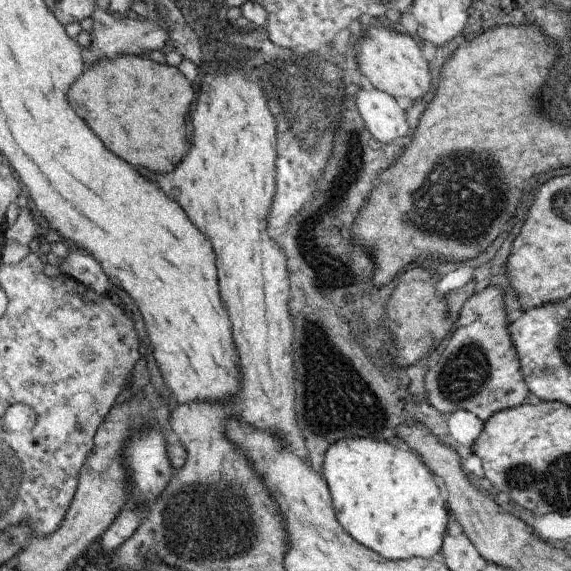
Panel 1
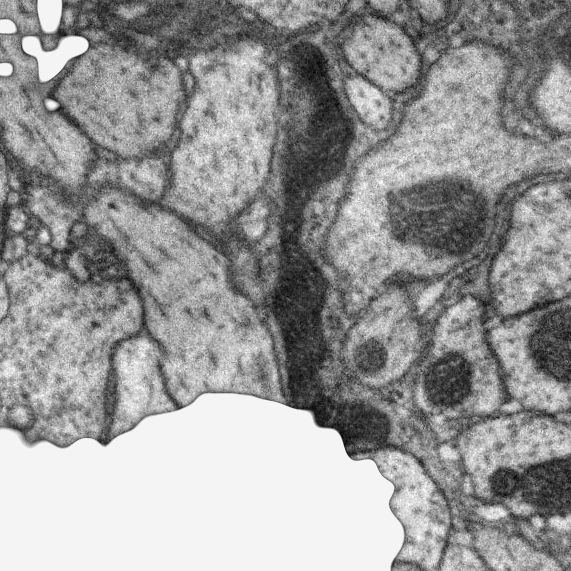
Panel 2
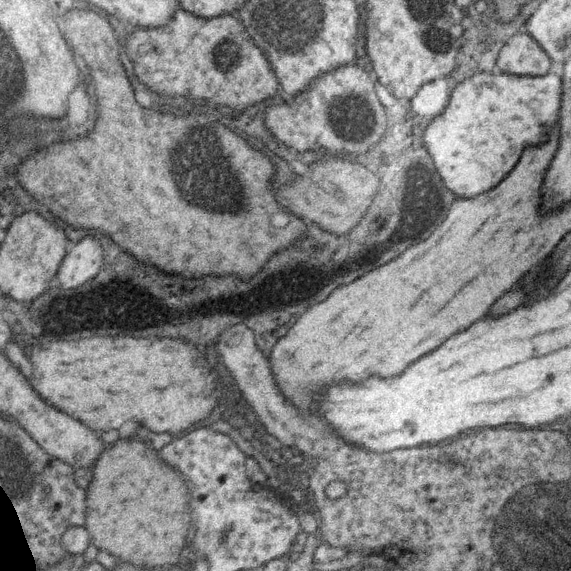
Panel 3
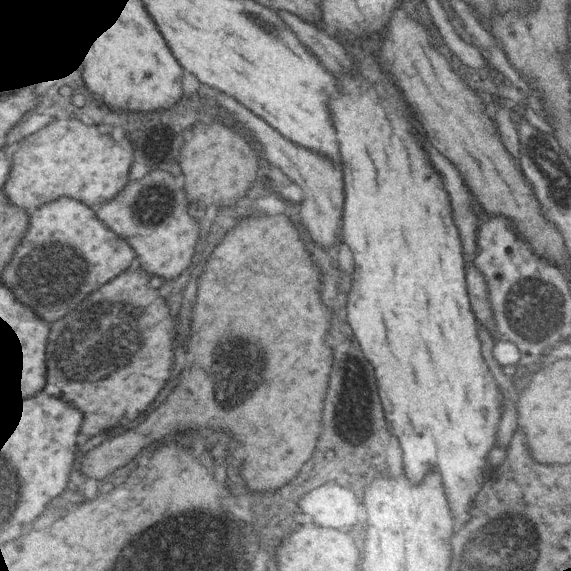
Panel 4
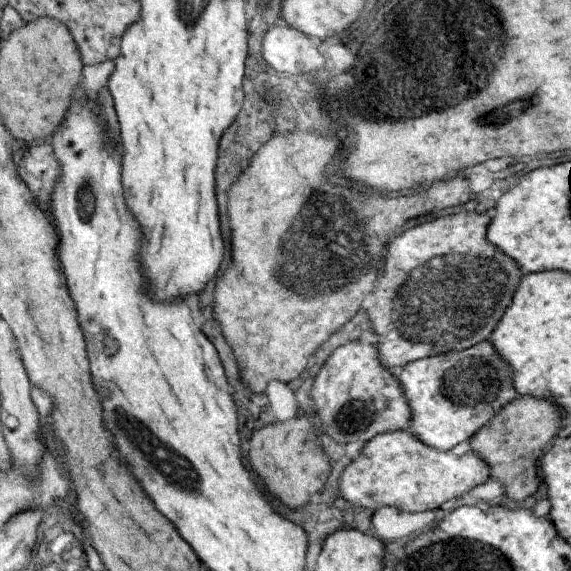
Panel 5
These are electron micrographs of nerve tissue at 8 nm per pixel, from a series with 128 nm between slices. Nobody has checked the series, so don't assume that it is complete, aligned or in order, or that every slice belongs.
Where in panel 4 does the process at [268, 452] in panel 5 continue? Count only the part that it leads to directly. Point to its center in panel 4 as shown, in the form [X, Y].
[216, 166]

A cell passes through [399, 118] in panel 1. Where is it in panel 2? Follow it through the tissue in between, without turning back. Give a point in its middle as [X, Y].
[374, 105]

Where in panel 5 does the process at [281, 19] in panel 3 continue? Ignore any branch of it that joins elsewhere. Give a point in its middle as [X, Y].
[454, 395]

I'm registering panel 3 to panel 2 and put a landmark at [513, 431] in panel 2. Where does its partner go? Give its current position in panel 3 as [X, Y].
[374, 30]

